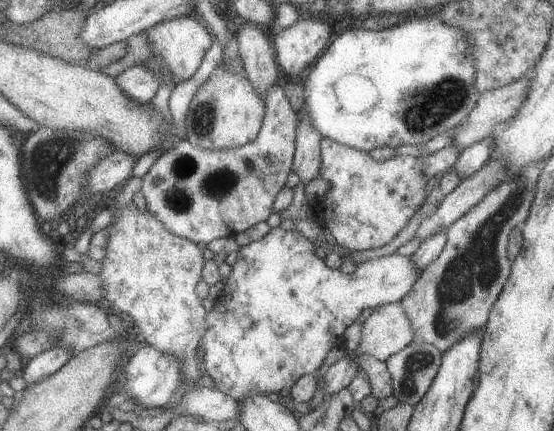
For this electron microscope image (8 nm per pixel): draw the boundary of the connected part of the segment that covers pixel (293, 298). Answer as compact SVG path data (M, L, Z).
M278 227L273 228L261 240L252 242L248 246L243 246L238 253L238 262L233 266L232 275L226 282L225 294L216 303L216 307L208 314L208 321L211 323L211 326L201 343L202 348L205 350L204 360L207 365L209 382L216 385L223 392L228 393L228 395L234 396L238 401L244 396L254 393L272 395L272 393L279 393L284 391L284 389L291 390L304 375L310 375L310 373L314 373L316 369L320 368L332 347L340 345L340 341L336 337L342 337L346 327L356 321L358 311L364 311L367 307L368 309L374 309L376 306L400 302L412 291L413 285L421 274L412 256L402 256L394 252L387 256L369 259L357 265L354 273L346 275L341 269L333 270L331 267L328 267L326 262L319 255L316 255L315 248L314 243L298 230L287 230L284 227Z

